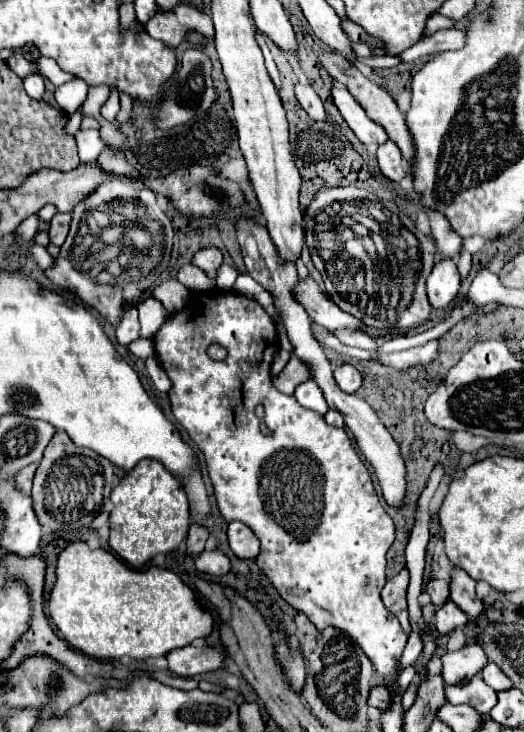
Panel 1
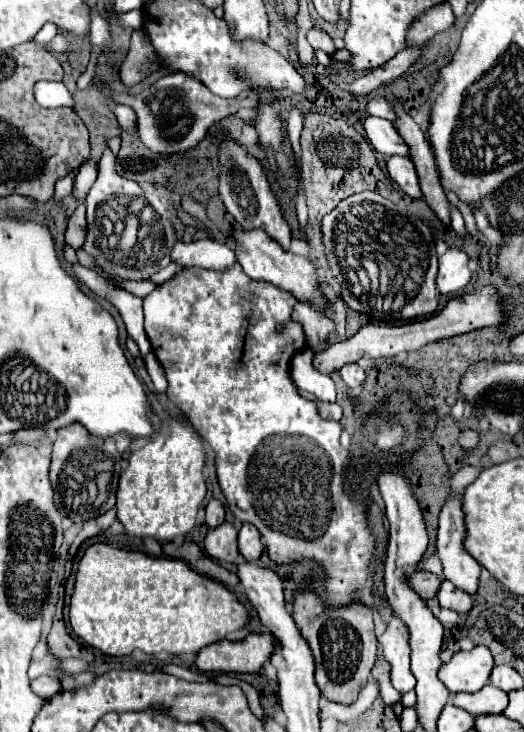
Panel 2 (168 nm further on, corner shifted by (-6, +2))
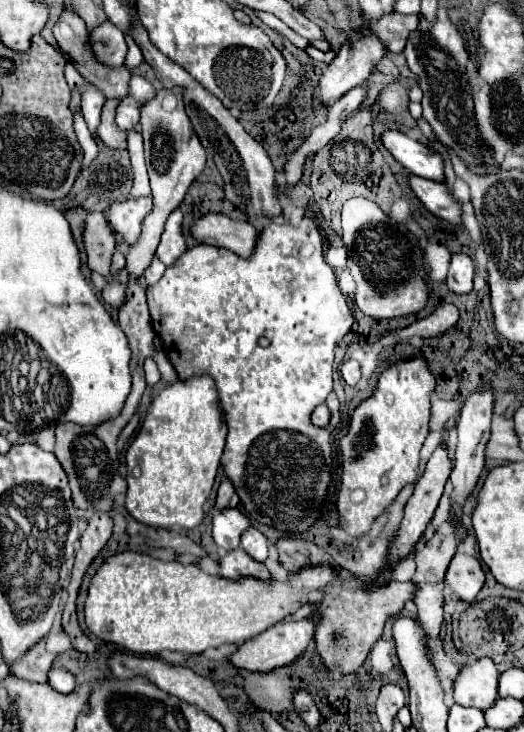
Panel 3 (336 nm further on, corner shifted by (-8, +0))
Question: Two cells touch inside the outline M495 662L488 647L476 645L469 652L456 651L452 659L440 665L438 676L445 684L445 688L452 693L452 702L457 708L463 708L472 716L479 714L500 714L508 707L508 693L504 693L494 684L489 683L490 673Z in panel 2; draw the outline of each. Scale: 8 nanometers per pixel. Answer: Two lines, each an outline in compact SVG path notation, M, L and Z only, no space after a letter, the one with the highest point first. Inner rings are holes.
M476 645L469 652L454 652L450 661L440 665L438 676L451 693L473 693L489 683L494 665L488 647Z
M488 683L478 692L452 693L452 702L457 708L463 708L472 716L479 714L500 714L508 707L508 693L504 693L494 684Z

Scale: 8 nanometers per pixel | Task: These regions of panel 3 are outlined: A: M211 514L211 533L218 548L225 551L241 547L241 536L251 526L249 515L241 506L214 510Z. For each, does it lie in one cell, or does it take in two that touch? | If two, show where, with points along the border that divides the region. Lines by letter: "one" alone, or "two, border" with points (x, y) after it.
A: one

